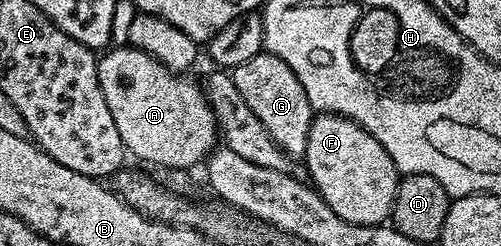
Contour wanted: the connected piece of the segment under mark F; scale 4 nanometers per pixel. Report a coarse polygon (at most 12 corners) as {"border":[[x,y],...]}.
{"border":[[315,113],[313,189],[348,224],[383,225],[400,175],[342,114]]}

